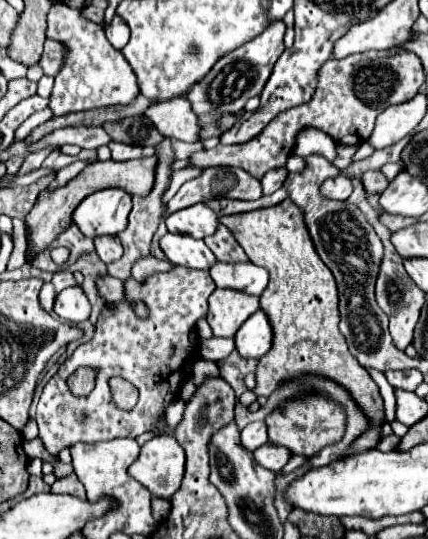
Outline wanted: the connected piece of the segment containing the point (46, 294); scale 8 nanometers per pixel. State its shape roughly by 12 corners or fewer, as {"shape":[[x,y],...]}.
{"shape":[[45,283],[39,293],[39,303],[47,313],[53,311],[53,285]]}

